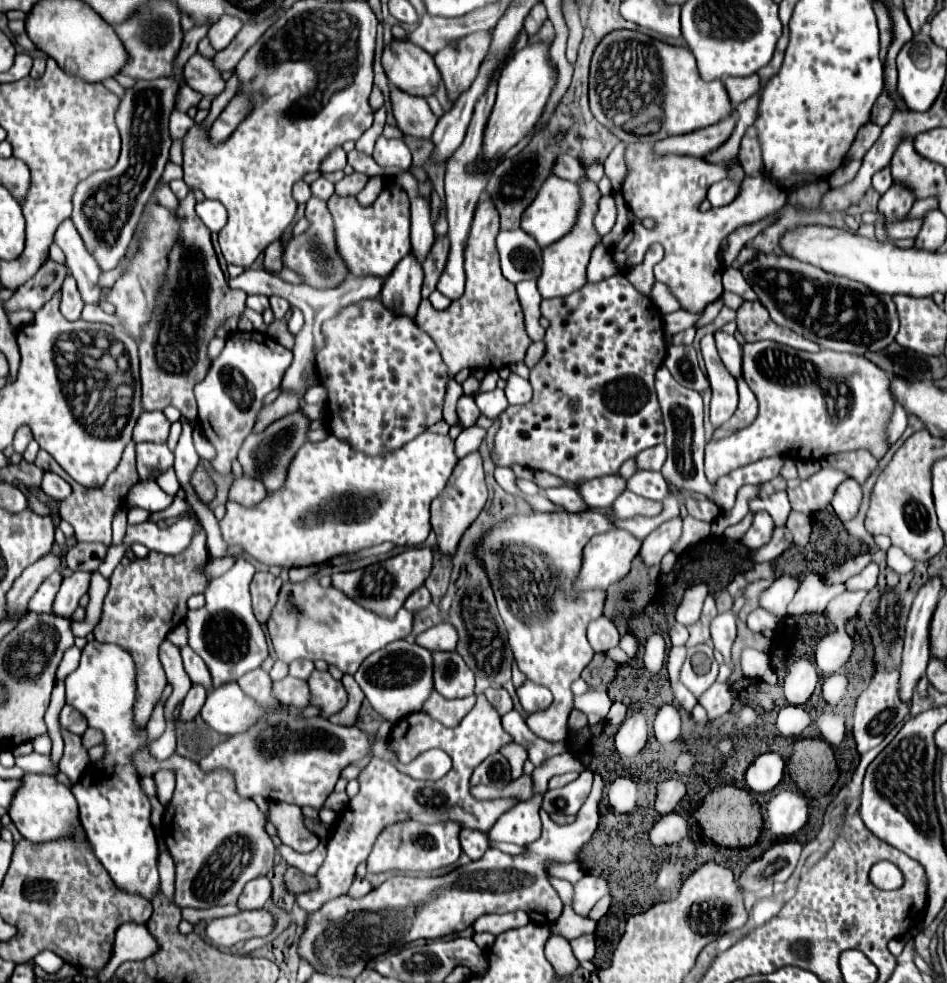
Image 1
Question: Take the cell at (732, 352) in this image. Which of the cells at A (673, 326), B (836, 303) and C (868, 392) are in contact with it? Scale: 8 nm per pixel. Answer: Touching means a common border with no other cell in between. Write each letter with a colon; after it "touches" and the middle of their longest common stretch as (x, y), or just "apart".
A: apart
B: apart
C: touches (741, 360)

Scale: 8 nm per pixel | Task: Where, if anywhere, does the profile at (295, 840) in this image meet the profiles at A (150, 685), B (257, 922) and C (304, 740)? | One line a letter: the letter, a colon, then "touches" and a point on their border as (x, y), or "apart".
A: apart
B: apart
C: touches (287, 802)

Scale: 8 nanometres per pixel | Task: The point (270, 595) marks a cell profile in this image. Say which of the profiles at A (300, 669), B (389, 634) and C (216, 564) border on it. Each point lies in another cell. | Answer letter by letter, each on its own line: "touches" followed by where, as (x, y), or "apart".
A: apart
B: touches (274, 604)
C: apart

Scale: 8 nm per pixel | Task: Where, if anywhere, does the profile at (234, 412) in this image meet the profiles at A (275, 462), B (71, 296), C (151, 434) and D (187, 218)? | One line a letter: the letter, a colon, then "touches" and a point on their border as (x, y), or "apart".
A: touches (241, 445)
B: apart
C: apart
D: touches (194, 392)

